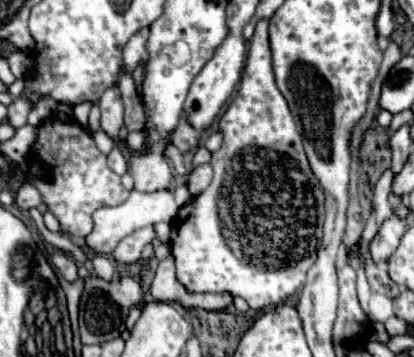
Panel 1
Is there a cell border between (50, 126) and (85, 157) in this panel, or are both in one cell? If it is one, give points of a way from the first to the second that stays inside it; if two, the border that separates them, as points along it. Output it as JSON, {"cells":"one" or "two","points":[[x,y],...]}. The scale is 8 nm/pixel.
{"cells":"one","points":[[63,143]]}

